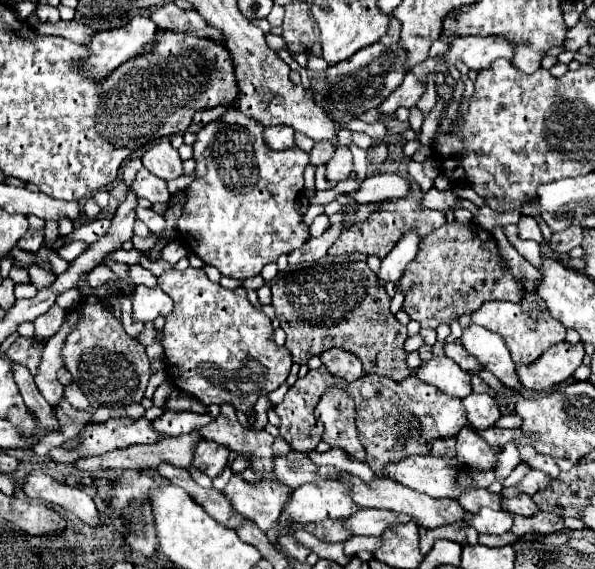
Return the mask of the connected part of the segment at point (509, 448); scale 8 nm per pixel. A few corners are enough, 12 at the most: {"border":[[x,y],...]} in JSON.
{"border":[[514,443],[497,456],[497,475],[509,476],[521,461]]}

